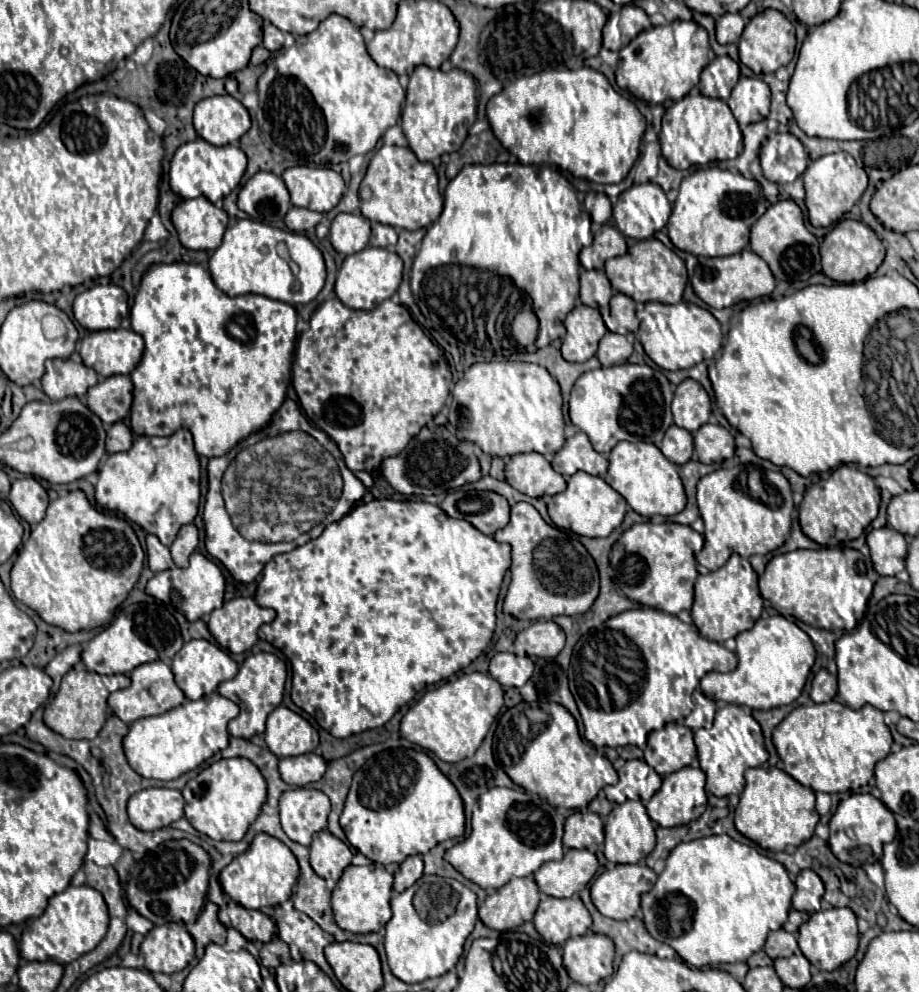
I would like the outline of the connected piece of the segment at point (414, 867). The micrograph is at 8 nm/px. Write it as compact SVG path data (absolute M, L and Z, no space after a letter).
M409 856L407 860L403 860L399 864L399 868L395 872L393 890L403 892L409 886L413 886L421 876L423 876L423 860L421 860L421 856Z

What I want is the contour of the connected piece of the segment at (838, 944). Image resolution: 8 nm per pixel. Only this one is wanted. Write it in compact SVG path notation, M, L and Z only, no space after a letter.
M831 908L813 914L798 930L797 942L803 956L819 970L835 970L847 960L851 960L857 952L859 932L857 932L857 916L851 908Z

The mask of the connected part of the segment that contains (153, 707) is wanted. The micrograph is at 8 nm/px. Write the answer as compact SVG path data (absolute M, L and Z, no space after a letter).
M155 660L155 662L147 662L147 664L141 664L137 666L133 672L131 672L131 686L125 688L125 690L117 690L109 696L109 706L111 710L115 712L115 716L119 716L125 724L131 724L139 718L147 718L147 716L157 716L157 714L163 714L179 704L185 702L185 694L179 690L179 686L175 684L173 680L173 672L171 668L161 662L161 660Z

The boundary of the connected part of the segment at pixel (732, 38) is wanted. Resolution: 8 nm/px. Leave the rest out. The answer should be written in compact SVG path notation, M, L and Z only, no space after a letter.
M723 14L715 22L717 42L719 44L733 44L733 42L737 42L741 38L743 28L745 28L745 20L741 18L741 14Z

